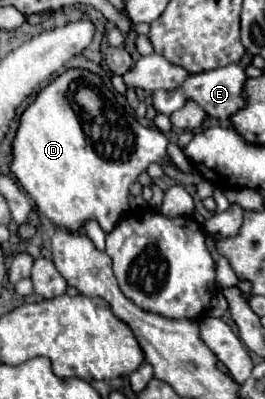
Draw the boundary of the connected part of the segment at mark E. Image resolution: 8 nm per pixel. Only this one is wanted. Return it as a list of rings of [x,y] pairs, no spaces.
[[[228,64],[224,68],[216,68],[216,70],[210,70],[210,72],[192,74],[180,88],[154,90],[152,92],[152,102],[154,102],[154,108],[158,112],[172,114],[174,110],[180,110],[188,100],[194,100],[210,118],[228,120],[230,116],[234,116],[238,110],[242,110],[246,106],[246,98],[244,98],[246,80],[248,80],[248,76],[246,76],[246,72],[240,64]]]

